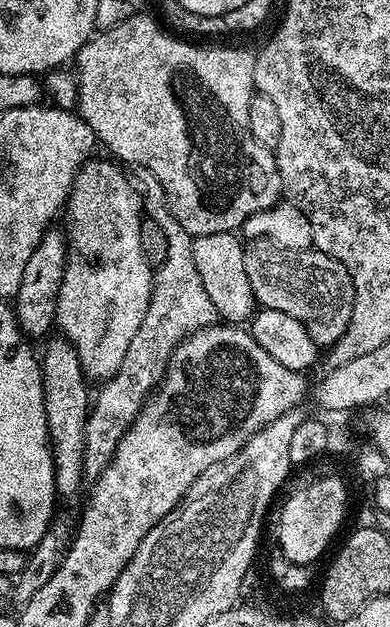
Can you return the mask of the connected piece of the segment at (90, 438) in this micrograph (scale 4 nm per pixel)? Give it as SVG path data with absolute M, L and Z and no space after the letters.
M133 166L130 178L142 196L143 214L162 225L162 233L166 233L166 261L155 268L146 317L142 317L142 325L138 325L138 333L134 333L134 341L130 341L130 349L126 349L122 365L110 378L99 384L100 392L97 395L95 392L86 421L84 478L88 481L96 480L114 457L118 441L122 441L122 437L148 402L149 395L164 379L164 371L168 368L176 346L187 335L212 326L218 319L214 301L210 301L206 288L202 286L202 277L198 277L198 265L194 265L194 236L186 233L182 225L178 225L178 217L174 217L158 177L154 177L150 169Z

